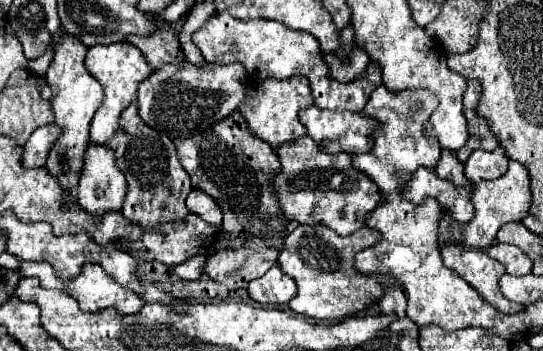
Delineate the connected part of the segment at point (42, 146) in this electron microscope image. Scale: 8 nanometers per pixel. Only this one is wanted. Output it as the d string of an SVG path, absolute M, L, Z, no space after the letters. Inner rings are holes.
M43 125L39 127L29 141L25 143L23 151L23 165L25 167L43 167L53 143L59 139L61 129L57 125Z

